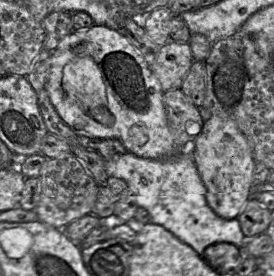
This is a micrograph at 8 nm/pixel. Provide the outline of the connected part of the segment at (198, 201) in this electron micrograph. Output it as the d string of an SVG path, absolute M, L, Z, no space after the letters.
M190 149L165 159L146 159L127 152L106 161L105 168L109 177L126 182L130 192L135 195L137 206L148 210L152 223L163 226L199 255L216 242L229 242L239 248L246 245L248 238L244 236L238 218L222 218L209 206L206 188Z

